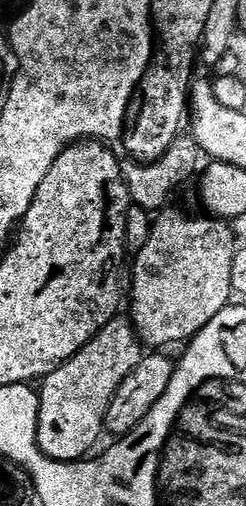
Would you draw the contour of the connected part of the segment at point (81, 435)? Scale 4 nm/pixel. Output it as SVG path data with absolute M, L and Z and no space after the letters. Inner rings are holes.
M117 316L77 354L39 383L40 411L36 439L40 451L56 462L79 462L105 433L104 417L114 392L134 372L142 357L142 343L129 319Z

